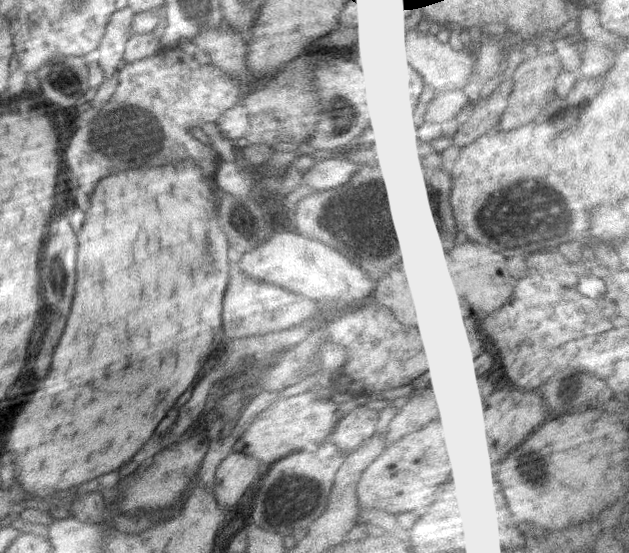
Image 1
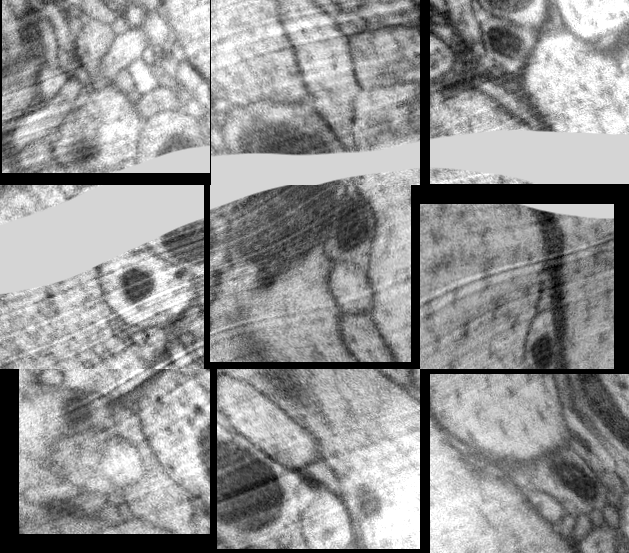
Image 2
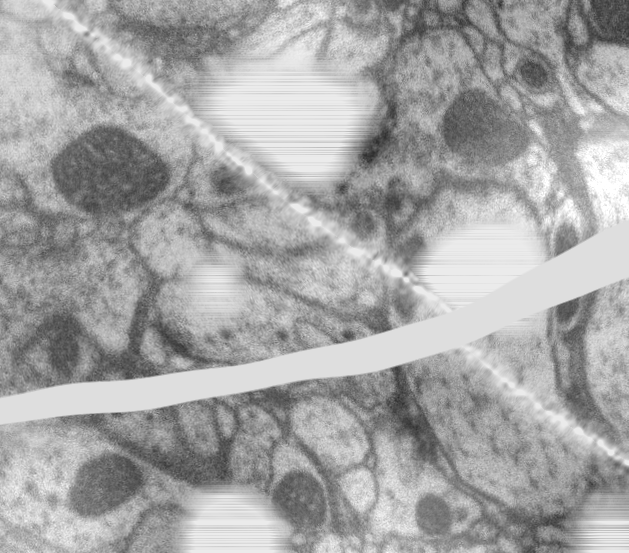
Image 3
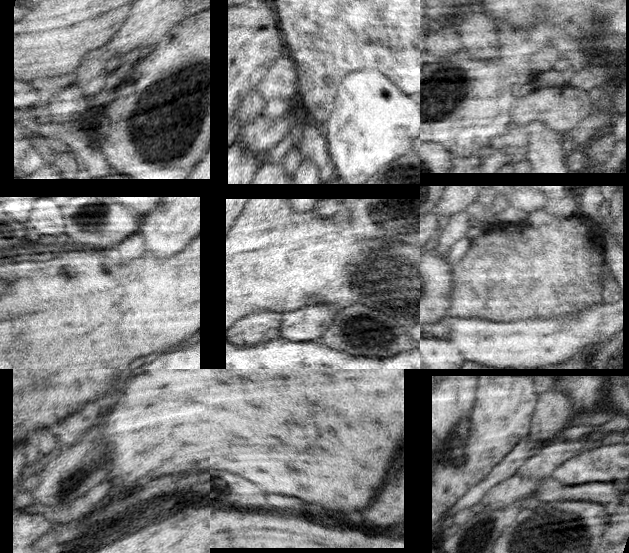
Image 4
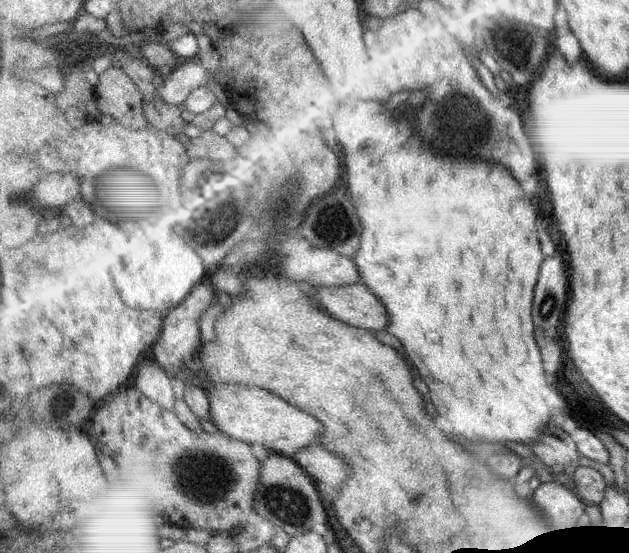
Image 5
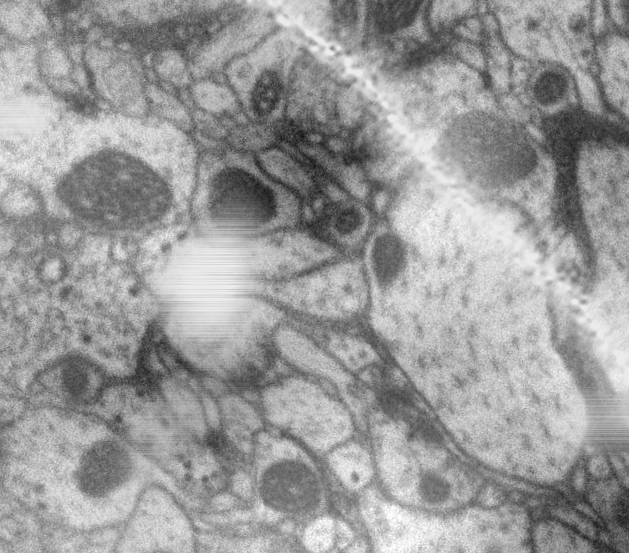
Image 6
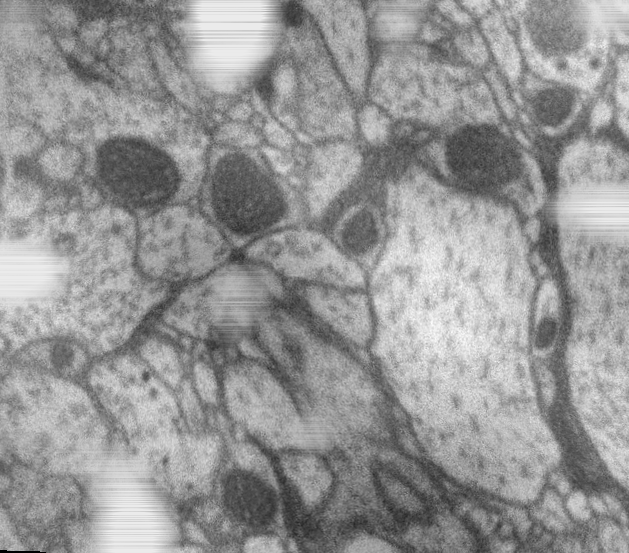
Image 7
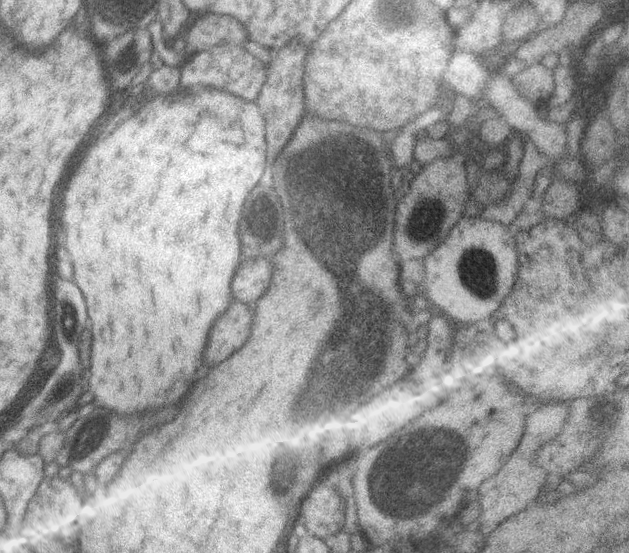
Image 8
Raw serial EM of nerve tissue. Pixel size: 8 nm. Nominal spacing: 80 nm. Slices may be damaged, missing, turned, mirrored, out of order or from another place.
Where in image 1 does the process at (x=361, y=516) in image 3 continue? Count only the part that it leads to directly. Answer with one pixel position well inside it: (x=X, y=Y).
(x=237, y=472)

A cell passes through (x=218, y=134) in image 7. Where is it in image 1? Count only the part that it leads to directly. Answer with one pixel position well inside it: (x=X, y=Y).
(x=370, y=154)

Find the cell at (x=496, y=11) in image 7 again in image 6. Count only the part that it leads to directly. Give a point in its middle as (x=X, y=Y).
(x=497, y=58)

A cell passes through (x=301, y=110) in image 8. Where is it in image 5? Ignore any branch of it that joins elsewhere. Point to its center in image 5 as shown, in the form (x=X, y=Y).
(x=329, y=17)

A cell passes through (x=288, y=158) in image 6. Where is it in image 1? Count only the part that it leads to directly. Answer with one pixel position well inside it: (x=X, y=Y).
(x=330, y=174)

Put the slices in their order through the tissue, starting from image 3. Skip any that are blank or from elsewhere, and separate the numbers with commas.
3, 6, 1, 7, 5, 4, 2, 8

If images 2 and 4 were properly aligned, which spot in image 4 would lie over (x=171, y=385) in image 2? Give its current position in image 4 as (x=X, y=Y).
(x=267, y=48)

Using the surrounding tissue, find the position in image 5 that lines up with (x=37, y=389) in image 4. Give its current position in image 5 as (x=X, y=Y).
(x=493, y=513)

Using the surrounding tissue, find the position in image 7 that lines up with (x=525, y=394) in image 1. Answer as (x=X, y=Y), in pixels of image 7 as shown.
(x=109, y=358)

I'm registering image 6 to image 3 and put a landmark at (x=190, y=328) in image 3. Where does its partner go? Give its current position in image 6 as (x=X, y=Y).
(x=191, y=343)

